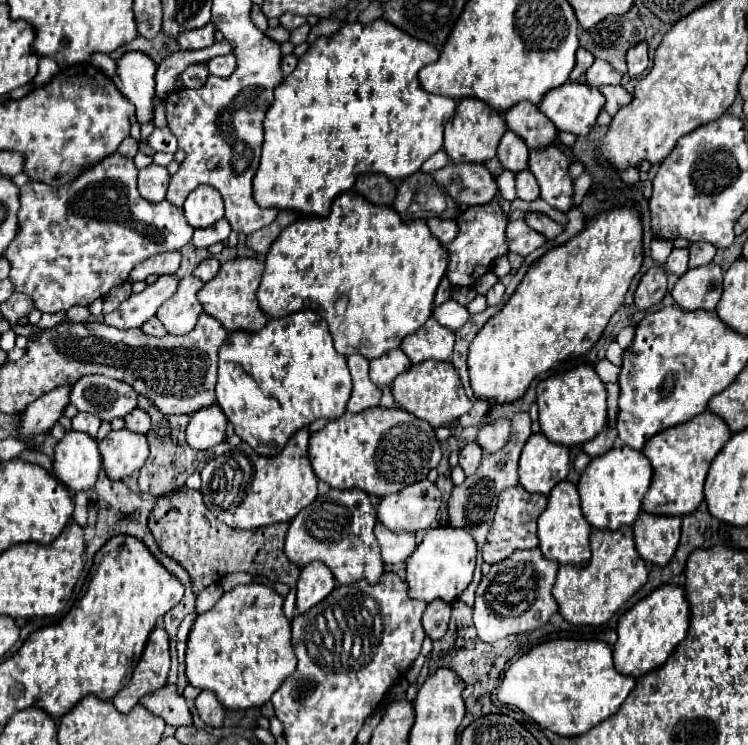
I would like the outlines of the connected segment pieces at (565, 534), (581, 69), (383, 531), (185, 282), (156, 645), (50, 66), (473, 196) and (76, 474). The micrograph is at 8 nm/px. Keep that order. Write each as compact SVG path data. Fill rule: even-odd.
M560 482L552 488L548 496L548 508L538 518L538 538L540 538L540 552L546 560L554 560L560 566L564 564L584 564L590 560L590 524L582 516L578 490L570 482Z
M578 48L578 52L576 52L576 66L574 66L574 70L570 72L570 80L576 82L576 80L592 66L592 62L594 62L594 56L592 56L588 50Z
M376 522L374 534L378 538L378 544L382 548L382 560L386 566L406 562L406 558L414 552L416 548L416 538L412 532L392 532L388 530L382 522Z
M186 276L180 280L176 294L160 306L156 316L170 334L186 334L196 326L196 320L202 314L196 294L202 286L204 282L196 276Z
M156 626L154 632L148 638L148 644L144 648L144 654L134 668L132 680L120 690L112 704L118 708L118 712L128 714L142 696L162 688L168 680L170 672L170 640L168 632L162 626Z
M40 58L40 62L38 62L38 74L34 76L32 86L34 86L34 88L44 86L44 84L50 82L54 76L56 76L56 62L54 62L54 60L48 60L48 58Z
M450 162L438 172L434 172L434 178L436 182L440 182L440 186L444 186L444 190L448 190L450 198L456 200L460 206L486 204L498 192L496 180L484 164Z
M74 430L66 432L54 448L52 470L70 492L90 490L102 470L98 442Z

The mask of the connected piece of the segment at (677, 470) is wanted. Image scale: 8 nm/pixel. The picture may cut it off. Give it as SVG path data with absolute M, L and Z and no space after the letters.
M702 412L690 422L672 426L656 434L652 440L648 440L642 452L650 460L654 474L652 474L652 484L644 494L642 510L658 516L684 516L696 510L698 504L704 500L704 480L710 462L728 442L730 436L732 434L720 416L712 412Z

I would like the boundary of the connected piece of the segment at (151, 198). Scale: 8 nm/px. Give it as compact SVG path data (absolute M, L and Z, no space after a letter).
M150 164L138 172L138 192L148 202L160 202L166 196L170 174L164 166Z

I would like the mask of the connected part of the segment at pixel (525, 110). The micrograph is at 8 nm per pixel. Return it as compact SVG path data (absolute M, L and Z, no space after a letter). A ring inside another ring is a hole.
M520 102L506 110L504 120L508 130L520 136L530 150L544 150L558 140L556 126L530 102Z

